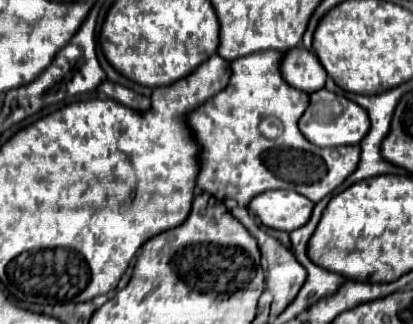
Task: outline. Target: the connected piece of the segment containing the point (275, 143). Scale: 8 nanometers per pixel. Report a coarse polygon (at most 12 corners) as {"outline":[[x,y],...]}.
{"outline":[[282,56],[234,60],[188,114],[196,194],[248,206],[284,188],[318,202],[360,146],[298,134],[308,94]]}

